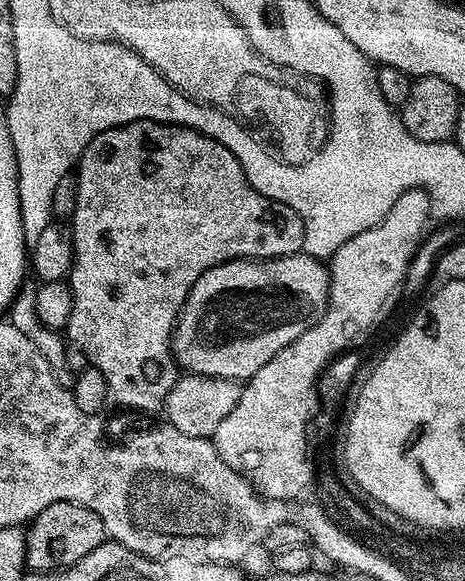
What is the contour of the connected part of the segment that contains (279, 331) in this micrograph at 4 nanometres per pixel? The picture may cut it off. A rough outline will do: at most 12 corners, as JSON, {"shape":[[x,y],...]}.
{"shape":[[306,253],[197,277],[176,364],[251,379],[327,312]]}

